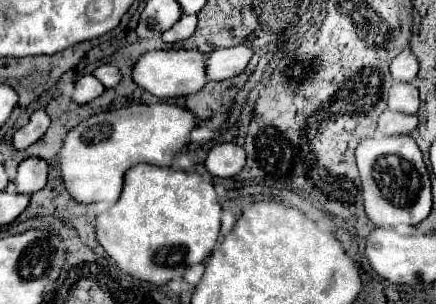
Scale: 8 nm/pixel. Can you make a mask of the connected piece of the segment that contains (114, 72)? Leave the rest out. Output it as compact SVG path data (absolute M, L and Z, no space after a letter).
M104 64L100 68L94 70L94 76L104 84L104 88L114 88L118 82L120 82L120 70L112 64Z

